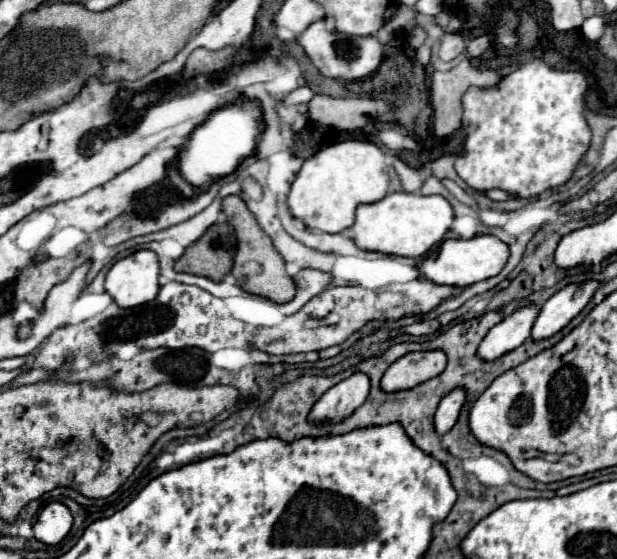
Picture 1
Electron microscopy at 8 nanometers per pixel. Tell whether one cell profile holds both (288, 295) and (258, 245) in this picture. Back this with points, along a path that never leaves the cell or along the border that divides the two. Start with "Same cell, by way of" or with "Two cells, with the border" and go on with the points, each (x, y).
Same cell, by way of (270, 271)

